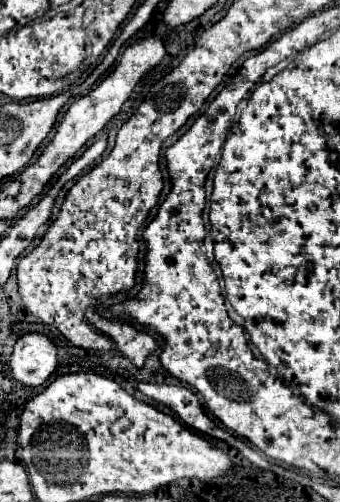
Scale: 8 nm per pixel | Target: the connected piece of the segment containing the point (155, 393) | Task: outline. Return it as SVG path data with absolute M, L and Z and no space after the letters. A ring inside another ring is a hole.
M137 384L137 390L145 396L169 406L185 426L195 428L197 432L211 434L215 422L203 410L197 394L187 386L169 386L169 384Z

